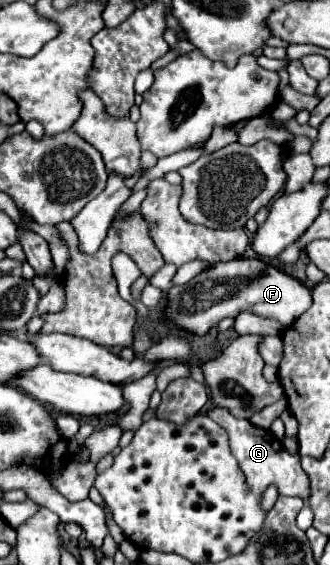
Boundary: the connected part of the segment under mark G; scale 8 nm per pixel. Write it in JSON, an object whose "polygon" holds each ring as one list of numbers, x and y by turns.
{"polygon":[[212,408,206,414,228,432,230,450,232,450,234,458,238,460,238,466,244,472,248,486,254,492,262,494,268,486,274,484,278,488,278,494,282,494,282,496,308,498,310,486,308,486,308,476,300,466,300,456,298,454,288,454,282,448,282,442,272,436,272,432,256,428,254,424,250,424,244,418,234,418,228,410,222,410,222,408]]}

